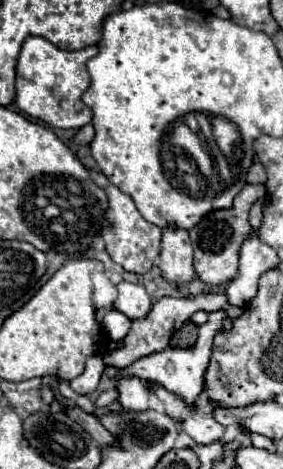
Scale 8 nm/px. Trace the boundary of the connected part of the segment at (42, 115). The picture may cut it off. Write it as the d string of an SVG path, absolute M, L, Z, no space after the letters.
M40 36L24 40L18 64L16 64L16 106L34 120L40 120L52 128L78 130L90 124L90 110L82 104L82 94L90 86L90 74L86 62L98 54L96 46L66 52Z

